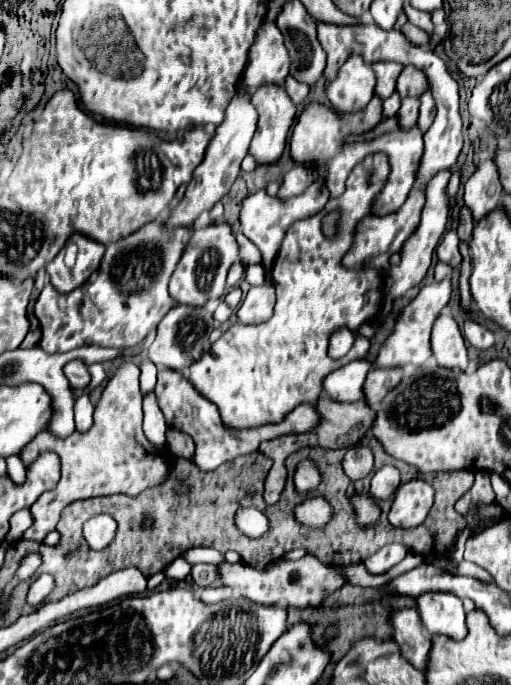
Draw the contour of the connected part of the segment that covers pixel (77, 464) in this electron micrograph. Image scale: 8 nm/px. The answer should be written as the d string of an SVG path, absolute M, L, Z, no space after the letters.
M124 362L114 378L102 392L102 398L94 410L94 426L88 432L74 432L68 438L58 438L52 432L44 432L36 436L24 452L20 452L24 464L28 467L36 454L44 450L58 452L62 462L62 478L60 484L44 492L34 506L30 508L34 524L24 532L22 538L42 542L48 532L52 532L58 524L58 514L72 502L86 500L90 496L112 496L112 494L128 494L136 496L146 488L160 484L168 472L168 452L158 450L150 444L142 432L142 404L138 390L138 368L132 362Z

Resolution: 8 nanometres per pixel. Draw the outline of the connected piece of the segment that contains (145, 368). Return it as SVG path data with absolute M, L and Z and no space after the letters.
M144 362L140 368L142 368L140 390L142 390L142 396L146 396L148 392L154 390L154 382L156 382L156 378L154 378L154 370L156 370L156 366L152 366L150 362Z

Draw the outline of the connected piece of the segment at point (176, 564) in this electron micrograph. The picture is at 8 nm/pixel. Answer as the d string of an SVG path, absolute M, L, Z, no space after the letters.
M176 558L170 566L168 566L168 578L170 580L182 580L182 578L186 578L188 574L190 574L190 564L188 562L184 562L182 558Z

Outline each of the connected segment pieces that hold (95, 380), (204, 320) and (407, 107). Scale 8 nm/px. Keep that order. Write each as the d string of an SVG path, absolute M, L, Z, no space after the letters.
M100 363L90 365L88 369L91 375L91 382L86 389L76 392L75 398L78 398L82 395L90 395L93 389L100 385L107 377L104 367Z
M180 304L162 318L156 340L150 346L150 360L156 366L164 366L176 372L186 372L188 366L196 358L200 358L204 350L208 350L212 330L214 330L214 318L206 308L194 308L194 306Z
M406 98L396 114L398 120L398 128L400 130L412 130L416 126L416 118L418 118L418 98Z

